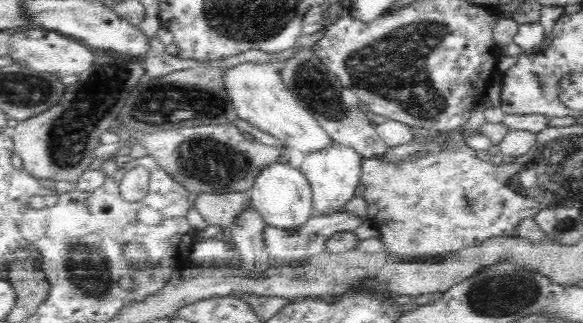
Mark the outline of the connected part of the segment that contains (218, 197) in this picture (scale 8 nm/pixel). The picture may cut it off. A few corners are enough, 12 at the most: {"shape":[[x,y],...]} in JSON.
{"shape":[[248,191],[198,196],[206,224],[226,230],[253,208]]}

